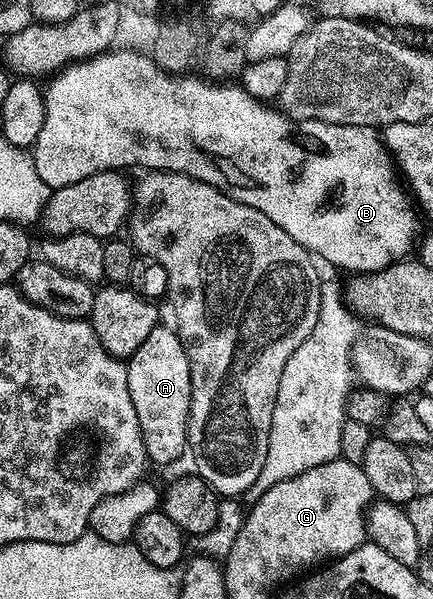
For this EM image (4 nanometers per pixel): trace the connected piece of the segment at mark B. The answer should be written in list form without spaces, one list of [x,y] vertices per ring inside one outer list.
[[[109,49],[102,55],[95,55],[92,59],[82,59],[78,63],[68,64],[62,71],[47,80],[48,88],[45,86],[42,91],[44,94],[44,124],[42,133],[38,133],[38,141],[31,152],[32,160],[36,162],[38,169],[38,177],[42,177],[46,186],[55,189],[74,185],[82,181],[82,177],[90,177],[94,173],[128,169],[124,167],[148,167],[144,169],[149,172],[177,171],[194,177],[206,185],[214,185],[234,201],[258,209],[258,213],[266,213],[266,217],[270,217],[270,221],[274,221],[278,229],[286,229],[286,233],[290,233],[290,237],[294,237],[294,241],[298,241],[298,245],[306,248],[317,260],[325,259],[326,262],[333,263],[334,266],[341,267],[344,271],[356,271],[352,273],[382,271],[385,267],[403,260],[407,256],[404,254],[411,247],[413,250],[412,223],[408,220],[407,209],[400,207],[400,195],[396,192],[391,173],[388,172],[390,156],[382,142],[381,132],[377,128],[362,125],[334,125],[317,119],[297,121],[275,106],[255,99],[239,85],[229,85],[224,81],[205,81],[203,78],[195,79],[194,76],[195,74],[192,73],[164,71],[152,60],[151,54],[144,52],[143,55],[139,49],[131,51]]]

